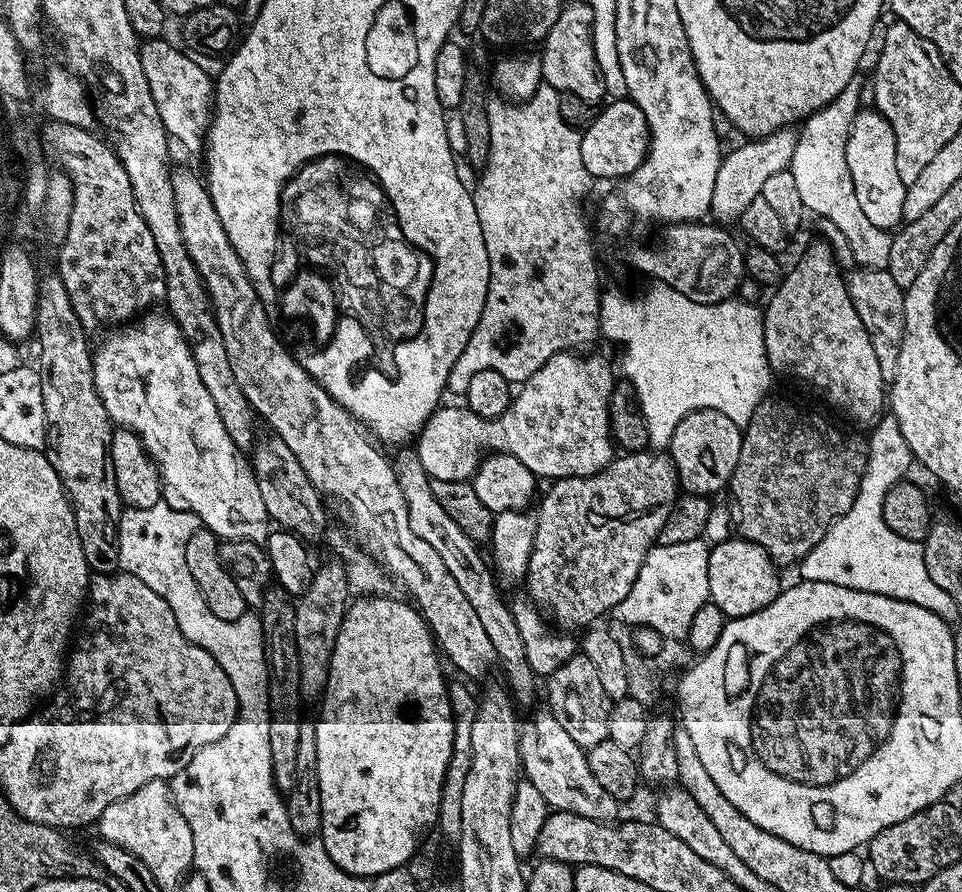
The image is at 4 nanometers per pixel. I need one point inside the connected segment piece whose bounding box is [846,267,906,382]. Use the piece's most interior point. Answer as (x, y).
(879, 300)

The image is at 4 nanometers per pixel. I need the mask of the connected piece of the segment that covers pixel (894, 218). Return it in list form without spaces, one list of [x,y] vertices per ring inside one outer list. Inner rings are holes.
[[[875,110],[858,112],[850,130],[849,141],[846,142],[846,163],[852,175],[858,203],[867,220],[880,228],[895,229],[904,217],[902,202],[906,198],[906,185],[902,178],[898,178],[894,130],[883,114]]]

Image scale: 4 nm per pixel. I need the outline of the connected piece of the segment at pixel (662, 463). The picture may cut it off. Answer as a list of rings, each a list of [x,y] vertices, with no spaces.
[[[645,450],[617,455],[601,472],[562,478],[551,487],[540,504],[540,512],[535,513],[536,533],[528,563],[527,595],[561,629],[584,630],[599,621],[596,620],[599,616],[607,612],[609,615],[618,602],[630,594],[630,586],[634,586],[634,578],[638,578],[646,554],[657,543],[657,536],[677,503],[680,481],[676,479],[671,455],[660,450]]]

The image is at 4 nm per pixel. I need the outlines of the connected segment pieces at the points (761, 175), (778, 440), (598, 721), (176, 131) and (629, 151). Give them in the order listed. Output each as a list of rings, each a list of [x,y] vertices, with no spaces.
[[[792,126],[779,128],[769,136],[752,138],[744,142],[748,144],[738,145],[729,156],[727,153],[718,166],[718,178],[714,178],[711,215],[720,220],[739,221],[746,206],[761,196],[767,180],[789,167],[794,156],[797,133],[797,129]]]
[[[766,398],[754,410],[754,418],[750,418],[750,422],[742,430],[740,437],[740,457],[738,458],[738,466],[734,470],[730,481],[730,493],[732,492],[733,500],[730,503],[731,523],[734,525],[735,531],[739,533],[745,540],[752,540],[758,546],[764,548],[766,554],[772,559],[777,566],[783,564],[799,565],[806,554],[810,554],[810,550],[823,538],[826,531],[826,525],[833,518],[845,516],[851,508],[854,498],[858,494],[858,486],[861,478],[864,477],[866,470],[866,462],[868,461],[868,441],[862,435],[855,436],[852,432],[843,432],[836,424],[831,424],[824,416],[819,416],[816,412],[803,412],[796,404],[791,404],[788,400],[772,400]]]
[[[582,654],[570,657],[566,663],[558,666],[558,670],[554,670],[552,676],[547,677],[546,684],[548,684],[547,711],[551,712],[578,746],[587,750],[608,739],[613,701],[608,699],[606,690],[602,690],[598,670],[594,670],[594,662],[590,662],[590,658]]]
[[[148,38],[139,45],[142,58],[142,70],[146,70],[146,82],[150,82],[150,94],[154,94],[154,103],[158,106],[158,114],[162,114],[162,126],[166,126],[169,137],[176,140],[188,152],[196,152],[205,147],[208,125],[212,119],[214,107],[214,80],[201,70],[198,62],[187,51],[179,52],[164,38]]]
[[[616,98],[608,103],[603,105],[605,108],[601,112],[599,109],[593,115],[590,123],[583,129],[580,138],[582,162],[597,181],[620,182],[634,170],[638,170],[638,166],[642,166],[642,162],[648,157],[648,123],[646,114],[638,110],[633,100]]]

